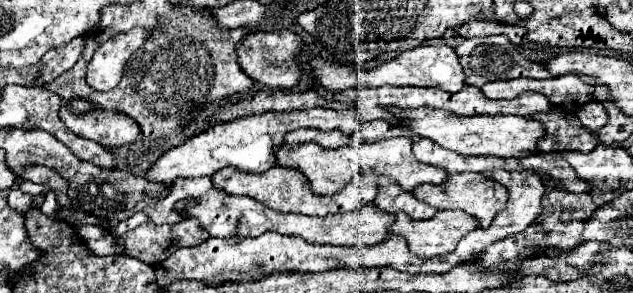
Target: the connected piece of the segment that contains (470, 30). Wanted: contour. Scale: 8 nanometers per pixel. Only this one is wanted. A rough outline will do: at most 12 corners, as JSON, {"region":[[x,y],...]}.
{"region":[[469,21],[459,27],[459,35],[489,37],[503,35],[503,23]]}

